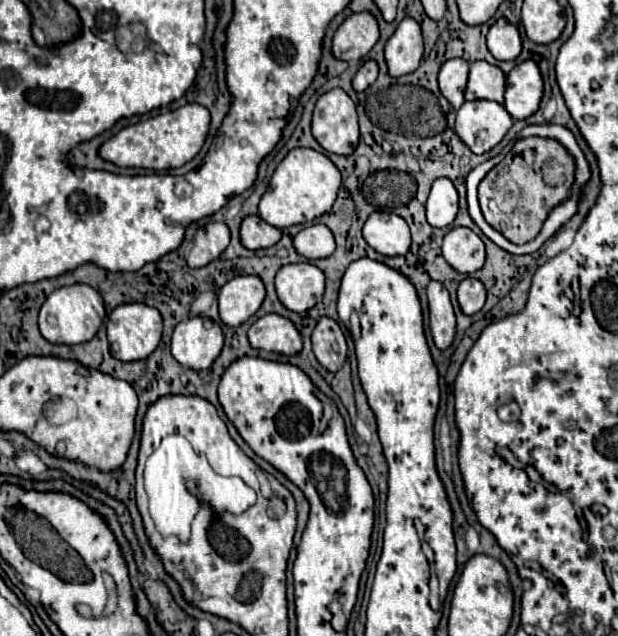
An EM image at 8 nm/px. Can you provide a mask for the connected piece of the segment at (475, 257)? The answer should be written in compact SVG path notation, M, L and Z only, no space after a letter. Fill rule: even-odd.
M455 227L445 235L443 257L455 271L471 275L485 263L485 245L471 229Z

